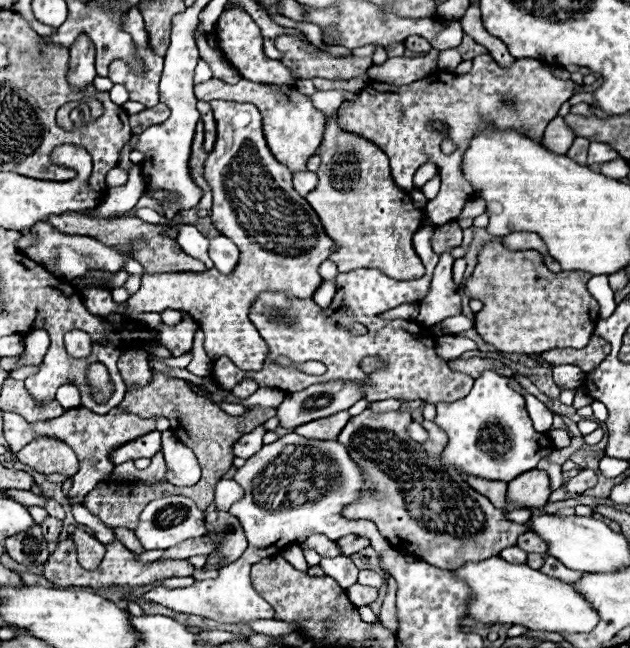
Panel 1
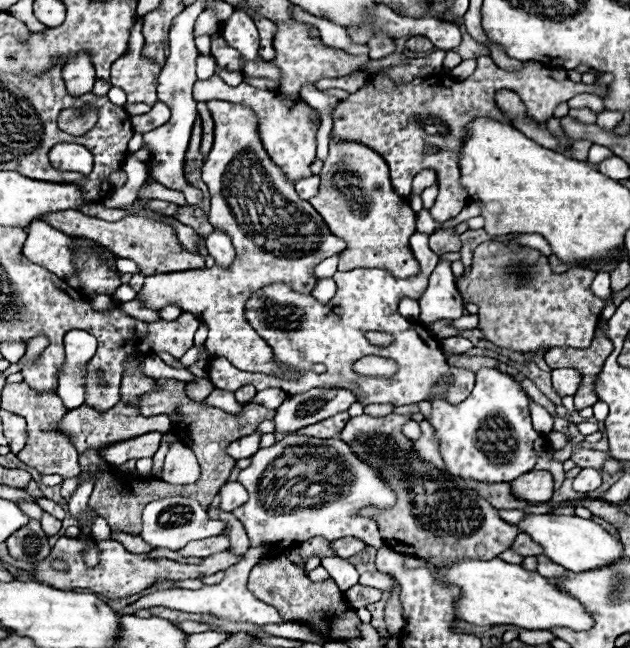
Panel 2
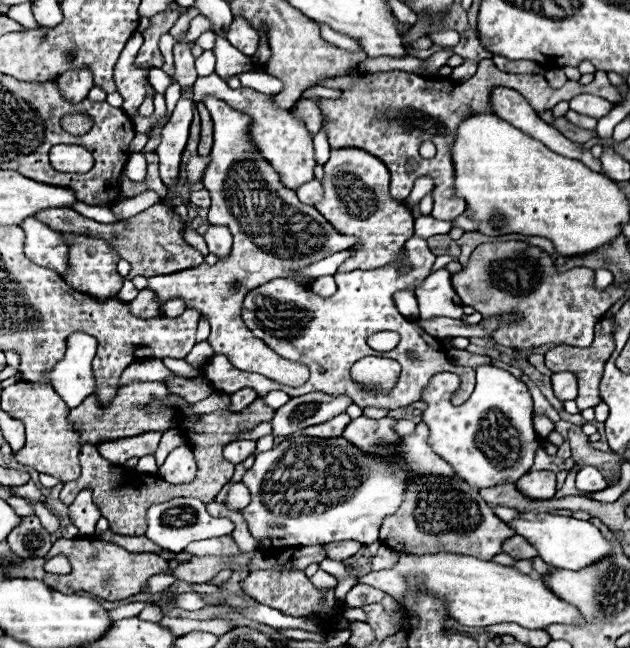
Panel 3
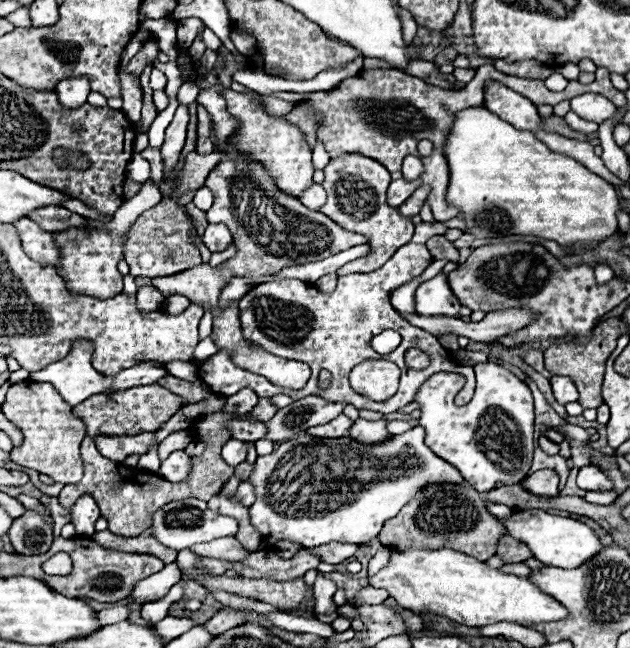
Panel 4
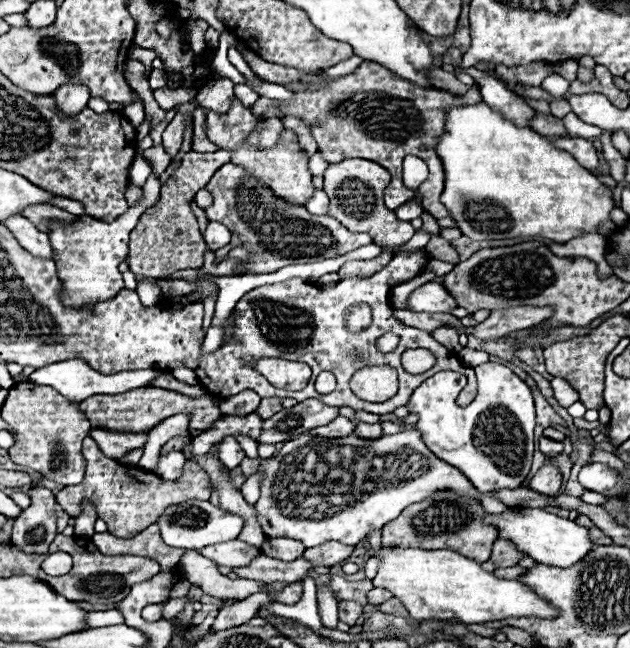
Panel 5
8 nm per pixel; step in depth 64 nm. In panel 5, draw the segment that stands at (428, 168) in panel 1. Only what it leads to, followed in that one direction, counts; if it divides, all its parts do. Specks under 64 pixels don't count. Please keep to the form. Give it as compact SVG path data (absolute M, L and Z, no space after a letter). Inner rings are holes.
M418 198L416 200L410 200L408 204L404 204L404 206L400 206L398 210L396 210L396 214L398 214L398 218L400 220L414 220L414 218L420 218L420 214L422 214L424 210L422 210L422 202L418 202Z

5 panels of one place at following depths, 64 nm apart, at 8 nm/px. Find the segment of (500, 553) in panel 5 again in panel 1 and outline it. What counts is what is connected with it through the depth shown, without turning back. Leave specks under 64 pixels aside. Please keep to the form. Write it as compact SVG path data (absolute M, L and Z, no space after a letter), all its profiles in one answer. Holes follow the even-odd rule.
M526 532L518 538L518 546L524 550L524 552L546 552L548 550L548 544L546 540L542 540L538 534L534 532Z

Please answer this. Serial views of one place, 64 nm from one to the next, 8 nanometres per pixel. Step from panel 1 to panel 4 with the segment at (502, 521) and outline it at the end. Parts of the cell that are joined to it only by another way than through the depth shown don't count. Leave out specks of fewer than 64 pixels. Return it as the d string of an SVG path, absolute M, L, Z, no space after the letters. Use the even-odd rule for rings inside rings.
M358 418L350 430L348 436L352 436L352 440L360 442L360 444L380 444L392 438L392 434L386 430L388 420L378 420L378 422L370 422L370 420L362 420ZM428 484L424 492L416 494L380 532L380 542L394 550L438 550L452 548L470 554L478 560L488 560L496 554L498 540L506 534L504 524L494 518L482 496L468 486L468 490L452 490L452 484Z

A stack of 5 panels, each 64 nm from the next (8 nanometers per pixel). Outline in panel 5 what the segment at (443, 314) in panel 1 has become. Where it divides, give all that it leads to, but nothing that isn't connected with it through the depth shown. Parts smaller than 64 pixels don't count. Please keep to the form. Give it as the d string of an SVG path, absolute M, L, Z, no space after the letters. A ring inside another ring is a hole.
M436 280L416 288L408 300L408 310L412 310L412 312L430 312L430 314L444 312L444 314L448 314L454 308L458 308L456 300L448 294L444 284L436 282Z

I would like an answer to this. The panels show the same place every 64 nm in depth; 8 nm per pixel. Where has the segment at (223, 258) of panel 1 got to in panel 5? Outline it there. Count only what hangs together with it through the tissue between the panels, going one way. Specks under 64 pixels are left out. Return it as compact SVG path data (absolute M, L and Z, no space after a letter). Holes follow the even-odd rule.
M210 222L206 232L204 232L204 240L206 240L206 244L208 244L208 248L212 252L216 252L222 246L226 246L230 242L230 236L232 236L230 230L224 224L220 224L220 222Z

